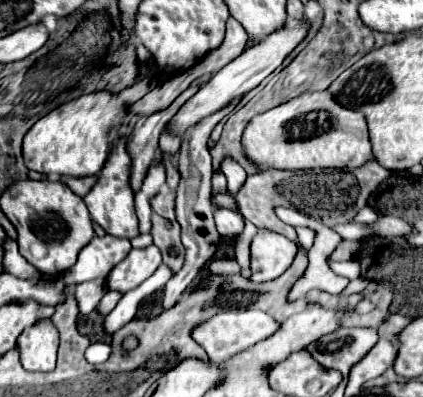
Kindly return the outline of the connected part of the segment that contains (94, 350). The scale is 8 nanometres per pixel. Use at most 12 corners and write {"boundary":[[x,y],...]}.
{"boundary":[[92,343],[85,359],[92,365],[108,360],[111,345]]}

